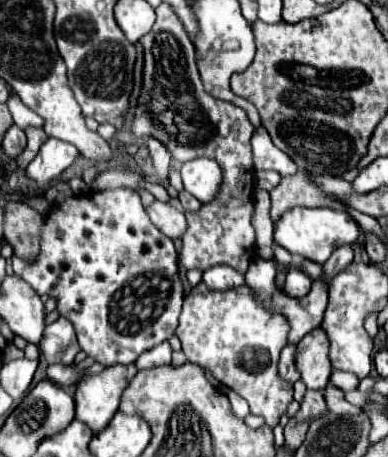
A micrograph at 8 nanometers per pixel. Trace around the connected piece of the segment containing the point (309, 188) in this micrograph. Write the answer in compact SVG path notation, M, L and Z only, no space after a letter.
M299 171L297 175L283 177L271 192L270 217L273 223L281 219L281 215L293 207L333 207L347 209L341 203L335 203L325 193L321 195L313 183L307 181L307 175Z

